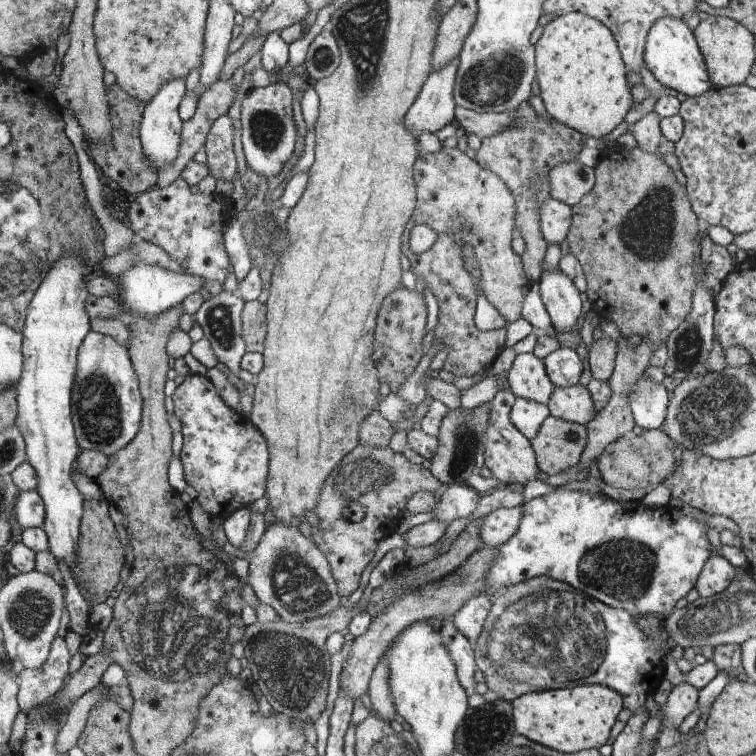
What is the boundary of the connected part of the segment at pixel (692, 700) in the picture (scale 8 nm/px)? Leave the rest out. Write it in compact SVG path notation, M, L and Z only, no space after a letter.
M682 682L675 686L661 707L662 730L672 727L678 731L684 718L697 708L698 698L699 690L690 682Z

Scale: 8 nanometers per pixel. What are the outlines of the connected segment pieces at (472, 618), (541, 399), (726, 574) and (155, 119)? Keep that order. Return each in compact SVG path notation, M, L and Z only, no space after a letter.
M478 594L453 618L454 626L474 647L482 637L482 626L490 612L490 600L484 594Z
M521 353L508 370L509 386L516 397L546 406L555 392L555 383L547 374L546 363L534 353Z
M711 553L710 558L704 562L695 584L700 597L712 598L720 594L735 578L736 567L722 555Z
M182 78L164 85L150 102L146 103L140 138L143 139L144 154L156 170L171 165L179 157L180 142L183 142L183 120L179 116L179 106L186 94L186 83Z

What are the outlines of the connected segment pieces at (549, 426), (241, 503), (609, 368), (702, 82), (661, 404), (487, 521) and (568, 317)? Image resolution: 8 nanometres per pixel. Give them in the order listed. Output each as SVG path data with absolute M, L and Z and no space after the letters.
M548 417L536 438L531 439L539 470L546 476L566 472L582 460L587 428L561 418Z
M189 373L172 395L174 414L181 423L183 446L179 459L188 485L198 492L197 500L211 518L228 518L236 510L251 505L264 496L266 472L270 472L270 448L267 439L246 416L230 410L221 396L218 396L214 384L206 376Z
M610 337L594 340L589 348L589 364L592 378L607 382L615 369L615 358L618 353L617 341Z
M664 16L654 22L646 36L643 61L662 86L674 88L688 97L696 98L713 88L704 57L685 18Z
M642 378L632 386L628 402L635 424L644 430L660 429L668 416L668 391L661 382Z
M523 506L498 509L483 519L480 536L485 546L501 546L514 537L523 522Z
M560 269L543 272L538 280L540 296L556 333L578 330L576 322L582 312L579 287Z

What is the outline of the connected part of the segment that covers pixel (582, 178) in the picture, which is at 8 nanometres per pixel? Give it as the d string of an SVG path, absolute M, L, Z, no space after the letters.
M568 160L556 166L551 170L551 197L571 207L578 205L593 189L594 169L579 161Z

